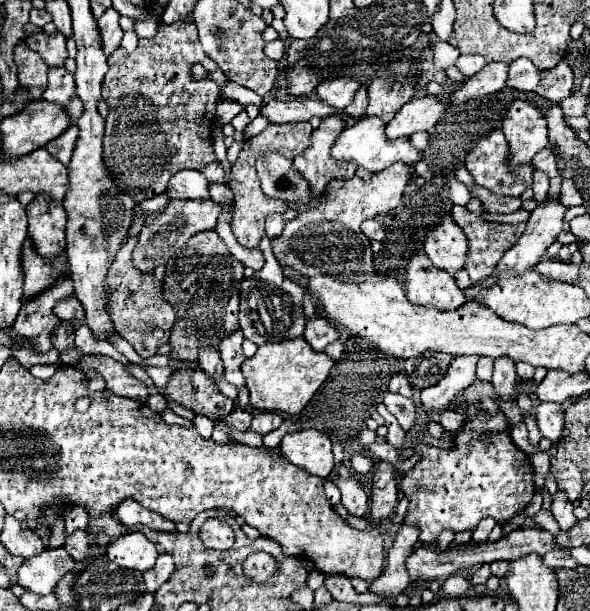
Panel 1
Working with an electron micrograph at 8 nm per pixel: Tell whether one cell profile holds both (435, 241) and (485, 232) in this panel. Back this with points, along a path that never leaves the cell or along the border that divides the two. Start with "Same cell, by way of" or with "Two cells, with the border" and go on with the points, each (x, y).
Two cells, with the border (450, 216), (452, 216), (467, 236), (468, 257), (464, 268)

